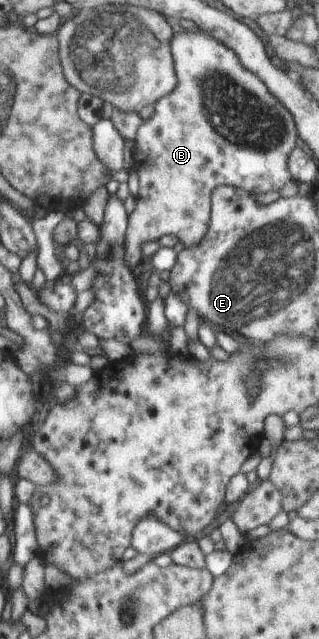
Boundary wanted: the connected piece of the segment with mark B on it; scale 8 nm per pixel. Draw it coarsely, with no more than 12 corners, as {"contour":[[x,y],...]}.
{"contour":[[173,38],[177,90],[133,138],[163,172],[123,262],[204,240],[213,188],[291,180],[294,120],[236,52]]}

